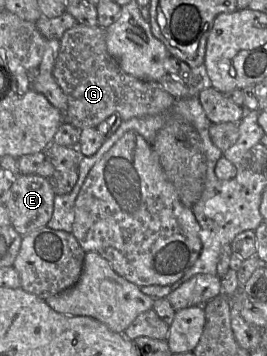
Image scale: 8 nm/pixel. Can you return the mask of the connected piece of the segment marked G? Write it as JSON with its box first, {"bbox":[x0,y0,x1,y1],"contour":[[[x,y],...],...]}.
{"bbox":[53,24,176,129],"contour":[[[77,24],[64,32],[59,40],[59,52],[53,68],[53,78],[67,96],[68,108],[64,113],[64,121],[77,129],[96,127],[114,113],[118,114],[122,121],[170,113],[176,100],[164,90],[160,82],[141,80],[124,72],[107,51],[106,28],[98,25],[89,27]]]}

